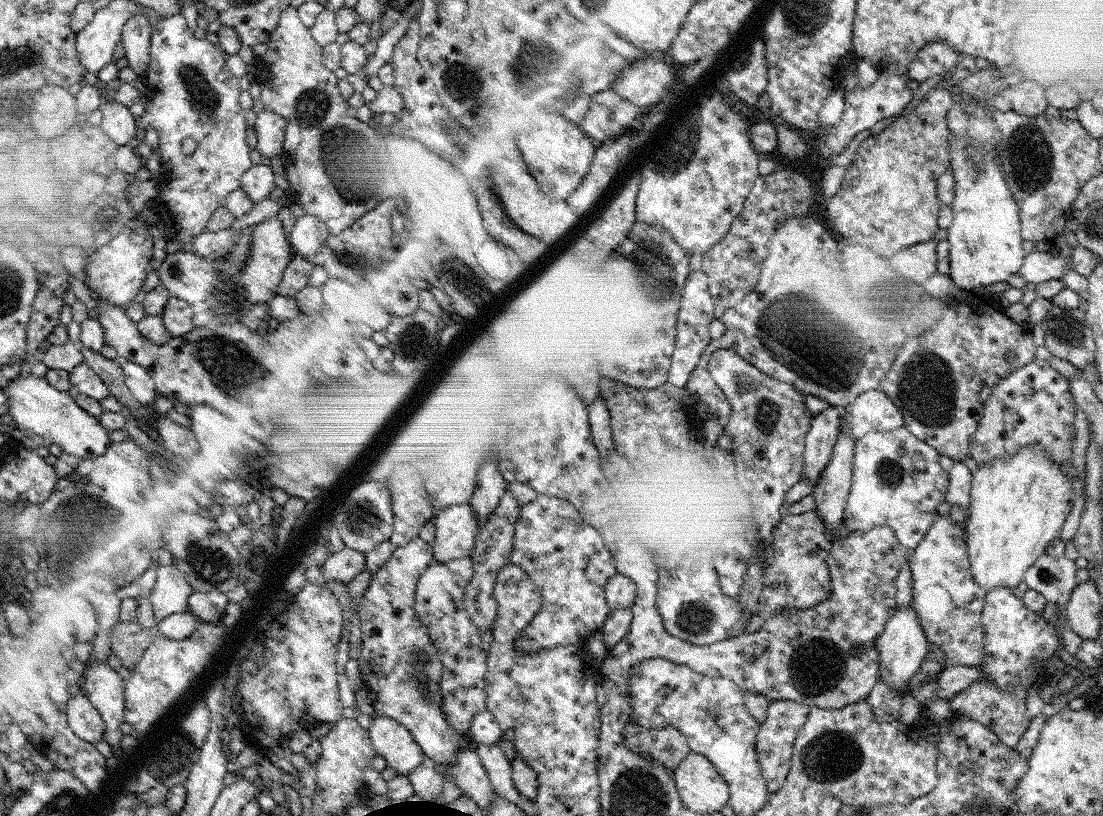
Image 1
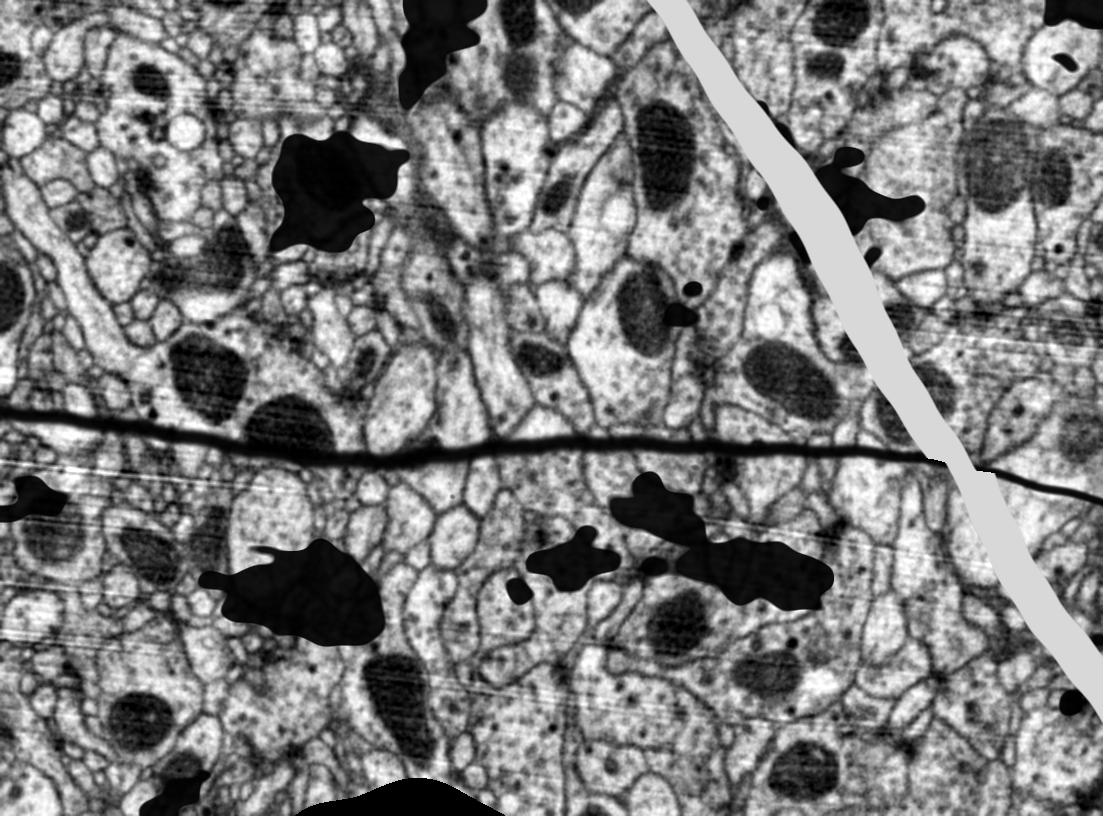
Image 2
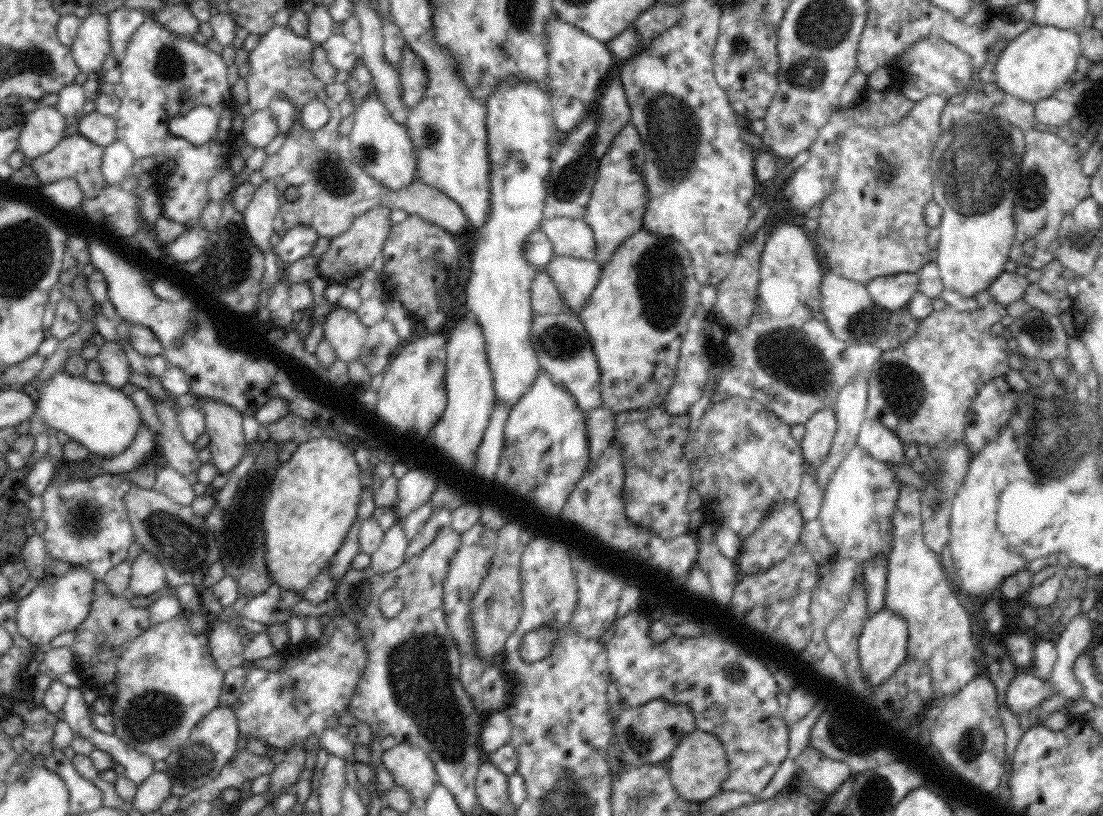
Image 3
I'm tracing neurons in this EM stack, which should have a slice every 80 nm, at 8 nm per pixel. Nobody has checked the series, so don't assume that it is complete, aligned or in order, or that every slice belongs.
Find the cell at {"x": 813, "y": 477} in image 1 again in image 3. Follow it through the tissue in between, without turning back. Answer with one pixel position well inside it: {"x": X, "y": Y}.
{"x": 821, "y": 430}

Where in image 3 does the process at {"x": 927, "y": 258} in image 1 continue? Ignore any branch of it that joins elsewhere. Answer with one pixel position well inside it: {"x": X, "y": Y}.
{"x": 893, "y": 293}

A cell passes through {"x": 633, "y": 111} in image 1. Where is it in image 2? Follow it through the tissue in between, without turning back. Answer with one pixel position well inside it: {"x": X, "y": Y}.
{"x": 569, "y": 120}

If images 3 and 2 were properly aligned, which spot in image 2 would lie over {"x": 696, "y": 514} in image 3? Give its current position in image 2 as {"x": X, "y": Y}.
{"x": 709, "y": 474}

